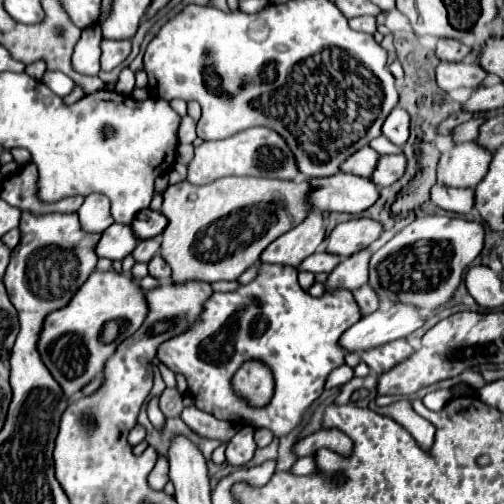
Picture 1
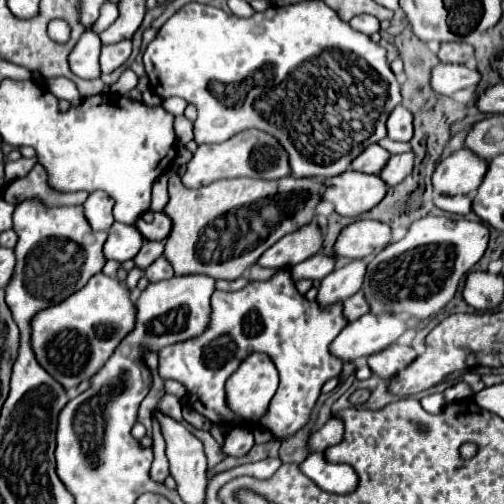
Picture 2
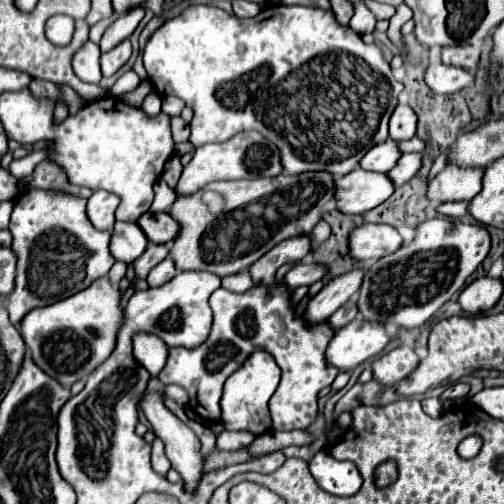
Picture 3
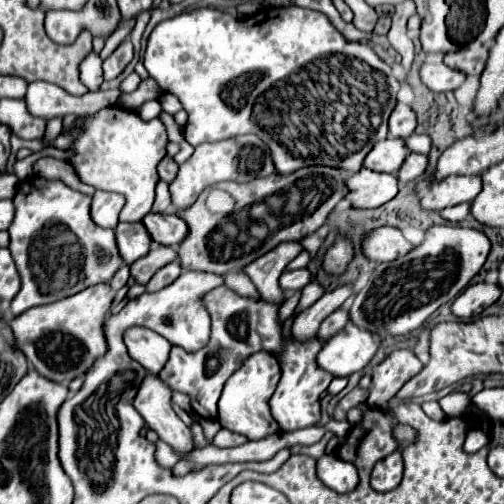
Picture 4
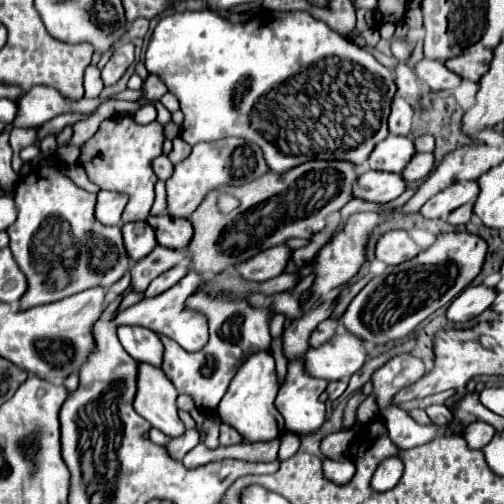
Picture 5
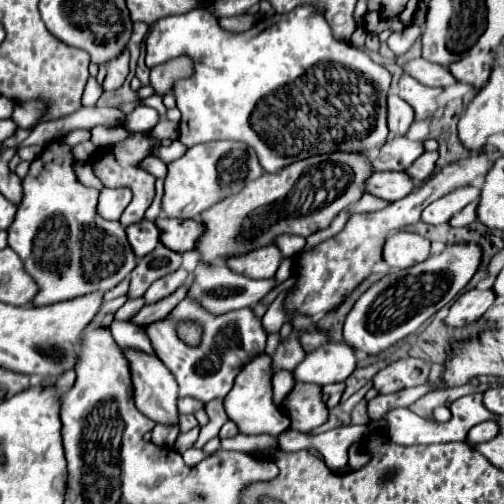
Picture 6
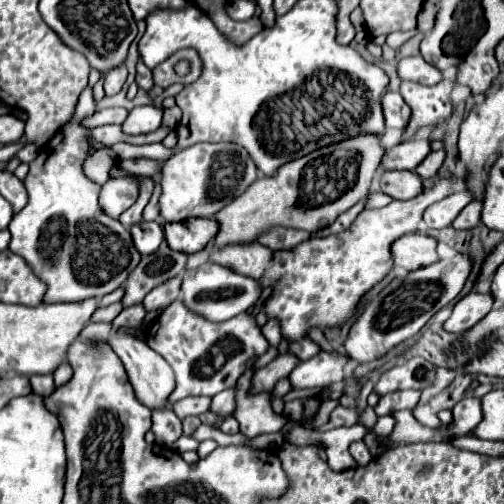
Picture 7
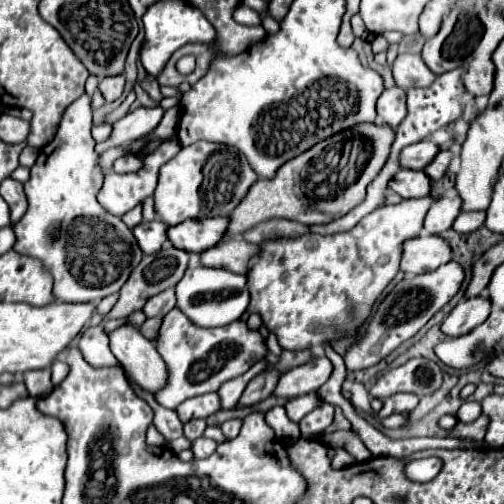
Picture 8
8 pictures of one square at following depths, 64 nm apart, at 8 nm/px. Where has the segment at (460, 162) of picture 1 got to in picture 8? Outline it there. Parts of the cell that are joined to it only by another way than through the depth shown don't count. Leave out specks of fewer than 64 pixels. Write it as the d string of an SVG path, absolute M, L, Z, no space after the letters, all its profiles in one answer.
M440 198L436 200L428 214L426 214L426 220L424 220L424 230L428 234L442 234L446 230L452 228L454 220L458 218L460 214L460 198Z

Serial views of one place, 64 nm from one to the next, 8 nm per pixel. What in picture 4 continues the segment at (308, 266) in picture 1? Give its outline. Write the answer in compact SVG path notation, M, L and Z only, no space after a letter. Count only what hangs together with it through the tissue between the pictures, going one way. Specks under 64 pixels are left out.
M302 268L302 270L290 270L290 272L284 272L280 276L280 288L282 290L302 290L306 284L310 282L310 270L308 268Z

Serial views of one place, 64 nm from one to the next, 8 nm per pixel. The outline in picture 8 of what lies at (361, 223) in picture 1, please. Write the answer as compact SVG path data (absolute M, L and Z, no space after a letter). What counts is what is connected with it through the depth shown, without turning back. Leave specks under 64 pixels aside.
M422 234L404 244L404 254L400 262L400 270L408 276L418 276L424 272L432 272L452 260L452 248L440 236Z

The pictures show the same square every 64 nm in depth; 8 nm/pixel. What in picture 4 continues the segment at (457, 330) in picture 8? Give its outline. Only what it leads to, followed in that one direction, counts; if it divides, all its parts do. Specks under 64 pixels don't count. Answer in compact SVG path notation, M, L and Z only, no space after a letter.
M486 282L472 284L454 300L452 314L460 320L470 320L482 314L498 298L500 298L500 288L496 284L486 284Z

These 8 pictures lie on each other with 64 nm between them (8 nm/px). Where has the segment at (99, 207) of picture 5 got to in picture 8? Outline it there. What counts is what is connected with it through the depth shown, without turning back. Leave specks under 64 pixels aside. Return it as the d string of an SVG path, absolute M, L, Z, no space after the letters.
M168 140L144 158L144 168L140 172L108 172L104 186L98 192L98 202L114 216L124 216L130 212L130 208L152 196L158 182L160 164L168 162L172 156L176 156L176 152L180 152L178 140Z

